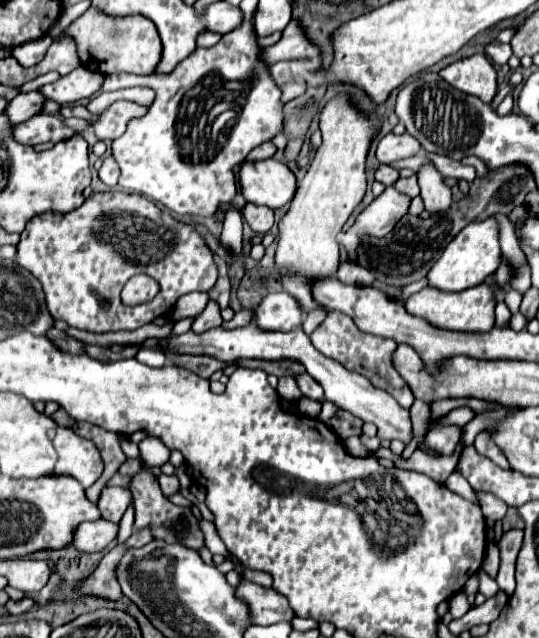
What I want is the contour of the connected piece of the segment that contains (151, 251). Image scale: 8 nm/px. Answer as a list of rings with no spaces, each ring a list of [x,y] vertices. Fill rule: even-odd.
[[[111,189],[107,193],[93,193],[85,203],[71,211],[71,213],[43,213],[33,219],[29,219],[25,231],[21,233],[21,241],[17,245],[17,263],[25,269],[29,269],[37,279],[41,281],[47,297],[49,313],[69,323],[71,327],[103,333],[103,331],[121,331],[121,329],[137,329],[155,317],[167,315],[175,301],[191,291],[209,291],[217,281],[217,267],[213,261],[211,249],[205,245],[205,241],[199,237],[199,233],[181,221],[175,221],[171,215],[163,213],[153,201]],[[137,273],[145,273],[159,281],[161,291],[153,301],[125,307],[121,303],[121,289]],[[99,295],[107,297],[111,301],[109,311],[103,311],[99,305]]]

